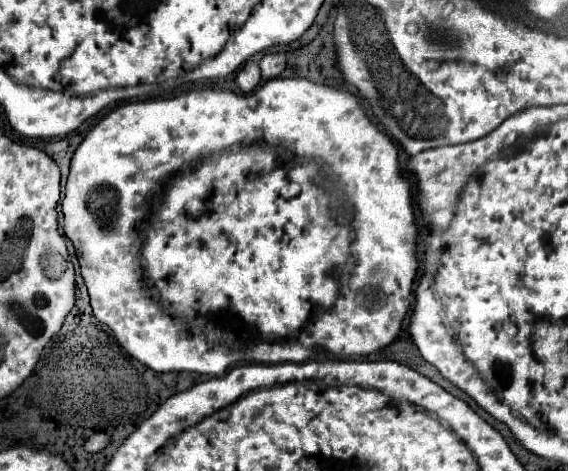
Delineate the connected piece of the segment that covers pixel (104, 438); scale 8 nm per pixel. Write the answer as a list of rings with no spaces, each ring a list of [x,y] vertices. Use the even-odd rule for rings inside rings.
[[[95,432],[95,434],[85,442],[85,450],[87,450],[87,452],[101,452],[105,446],[109,446],[109,442],[111,442],[109,434],[105,434],[105,432]]]

